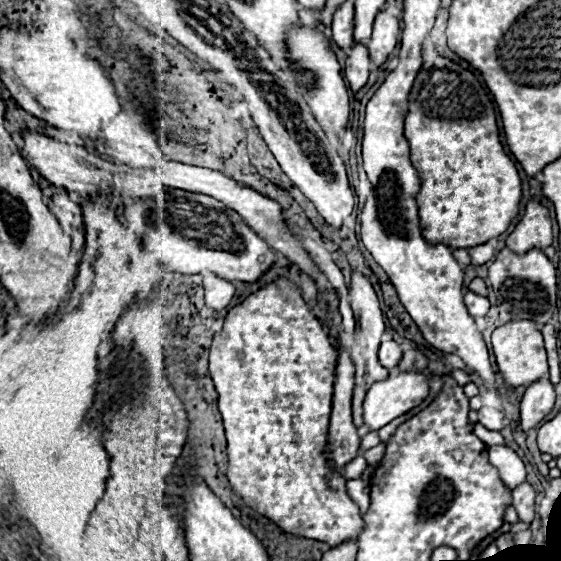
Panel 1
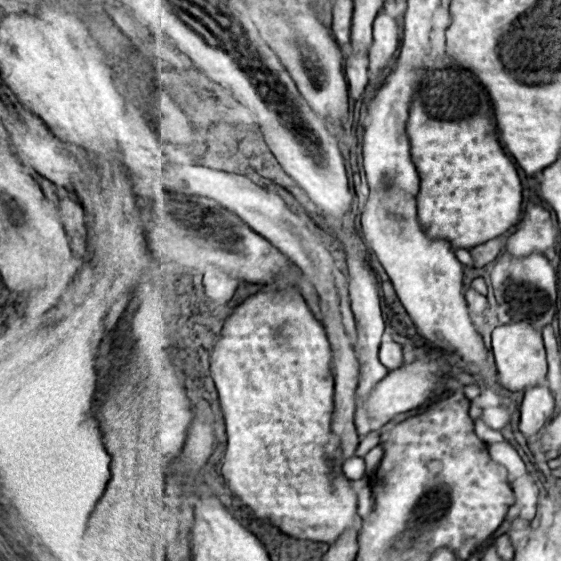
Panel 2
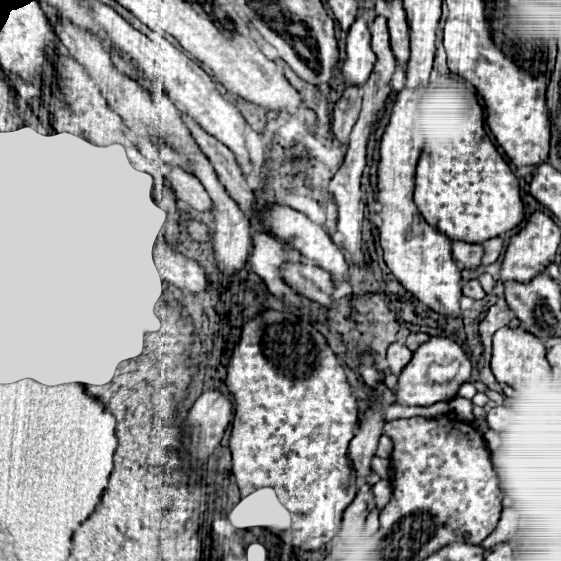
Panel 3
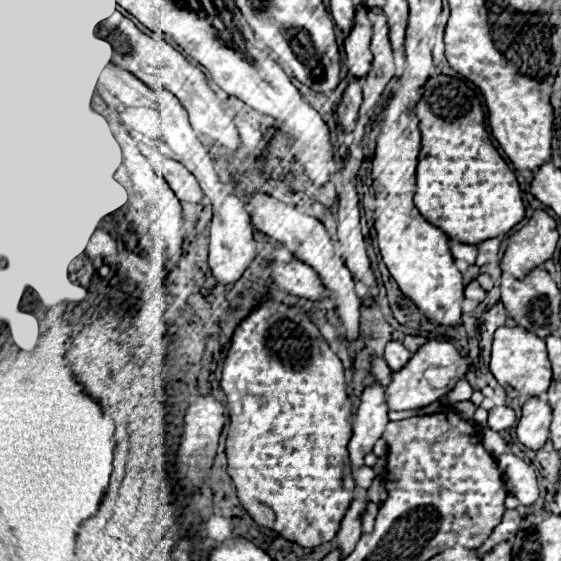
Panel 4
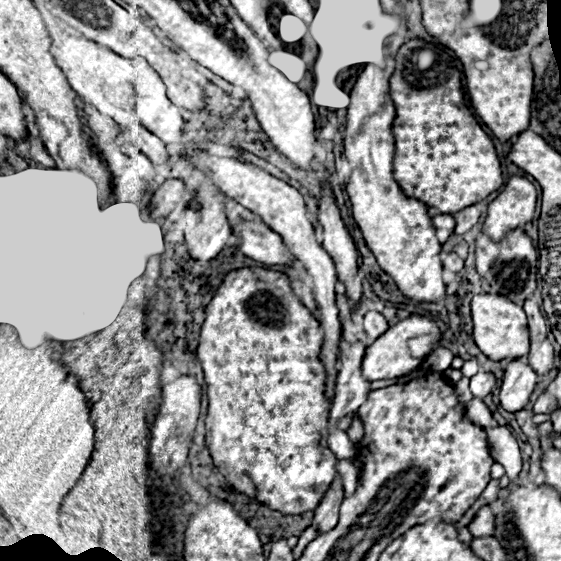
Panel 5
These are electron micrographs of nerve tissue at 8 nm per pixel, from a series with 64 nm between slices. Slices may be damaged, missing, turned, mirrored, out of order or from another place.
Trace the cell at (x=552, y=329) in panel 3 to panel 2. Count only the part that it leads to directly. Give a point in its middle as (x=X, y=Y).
(x=529, y=286)

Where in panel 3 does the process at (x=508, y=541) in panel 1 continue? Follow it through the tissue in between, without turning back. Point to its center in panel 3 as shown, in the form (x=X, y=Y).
(x=501, y=555)

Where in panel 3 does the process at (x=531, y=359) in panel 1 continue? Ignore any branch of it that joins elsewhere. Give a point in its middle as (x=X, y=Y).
(x=519, y=358)

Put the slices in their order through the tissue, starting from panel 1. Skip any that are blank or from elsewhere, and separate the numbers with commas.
1, 2, 5, 4, 3

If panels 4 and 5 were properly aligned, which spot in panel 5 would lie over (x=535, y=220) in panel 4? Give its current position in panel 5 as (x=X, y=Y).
(x=513, y=187)

